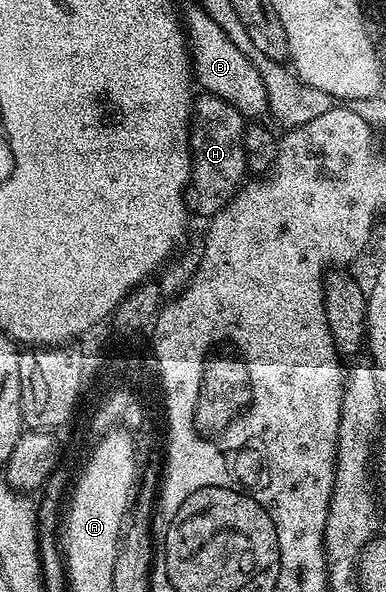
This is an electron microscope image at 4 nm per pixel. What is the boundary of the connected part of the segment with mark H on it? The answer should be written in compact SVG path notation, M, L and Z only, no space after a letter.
M211 92L196 95L191 110L191 177L187 183L188 213L216 216L232 200L248 175L243 145L245 118L232 104Z

